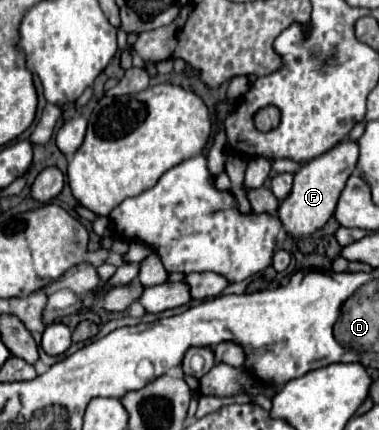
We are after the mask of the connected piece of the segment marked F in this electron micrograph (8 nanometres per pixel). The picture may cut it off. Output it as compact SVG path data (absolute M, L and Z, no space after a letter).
M342 141L336 147L332 147L330 151L322 153L320 157L304 163L296 171L294 187L292 187L290 195L284 201L280 201L280 205L276 209L276 217L280 219L280 223L288 235L308 237L316 229L322 229L326 225L326 221L332 217L332 213L336 209L342 187L346 185L348 177L356 169L356 161L358 161L358 145L354 141Z

